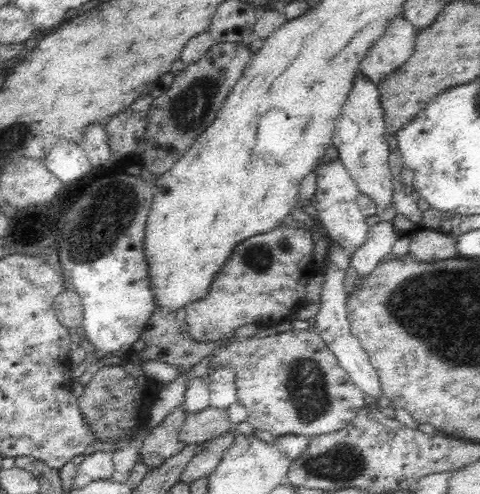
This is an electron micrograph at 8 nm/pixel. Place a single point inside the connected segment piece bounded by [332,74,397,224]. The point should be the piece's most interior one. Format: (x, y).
(360, 139)

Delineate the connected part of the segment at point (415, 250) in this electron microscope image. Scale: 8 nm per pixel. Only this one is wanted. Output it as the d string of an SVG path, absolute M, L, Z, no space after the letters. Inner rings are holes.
M418 228L410 234L408 254L418 262L430 263L459 257L457 238L436 229Z

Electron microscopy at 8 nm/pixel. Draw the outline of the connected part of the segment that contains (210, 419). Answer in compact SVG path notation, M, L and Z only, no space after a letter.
M208 406L197 413L188 414L180 429L179 440L184 444L209 441L234 429L227 409Z

